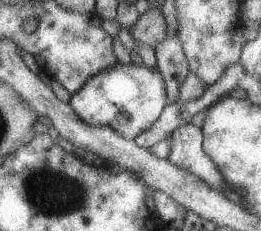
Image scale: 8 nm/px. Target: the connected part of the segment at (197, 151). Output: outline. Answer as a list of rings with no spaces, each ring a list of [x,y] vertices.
[[[182,123],[172,132],[167,159],[177,167],[199,176],[213,189],[223,192],[228,185],[217,164],[203,149],[203,130],[192,123]]]

